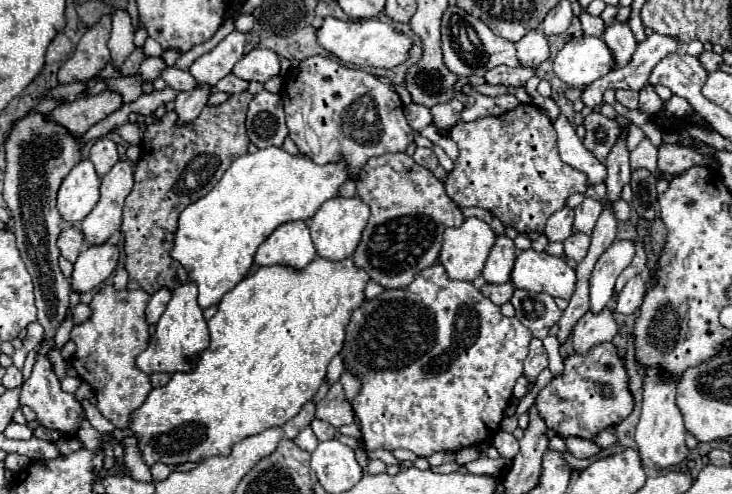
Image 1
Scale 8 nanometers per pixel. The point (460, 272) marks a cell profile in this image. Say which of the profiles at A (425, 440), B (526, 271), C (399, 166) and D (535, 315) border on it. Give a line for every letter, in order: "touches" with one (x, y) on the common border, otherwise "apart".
A: touches (453, 279)
B: apart
C: touches (442, 238)
D: apart

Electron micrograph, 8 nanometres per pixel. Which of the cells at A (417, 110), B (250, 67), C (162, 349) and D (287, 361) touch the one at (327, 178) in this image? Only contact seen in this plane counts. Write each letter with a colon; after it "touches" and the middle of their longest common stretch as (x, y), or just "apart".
A: apart
B: apart
C: touches (197, 294)
D: touches (231, 288)

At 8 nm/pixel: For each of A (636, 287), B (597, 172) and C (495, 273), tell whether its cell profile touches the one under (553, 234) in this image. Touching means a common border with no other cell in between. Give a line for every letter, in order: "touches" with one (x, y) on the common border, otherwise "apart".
A: apart
B: apart
C: apart

